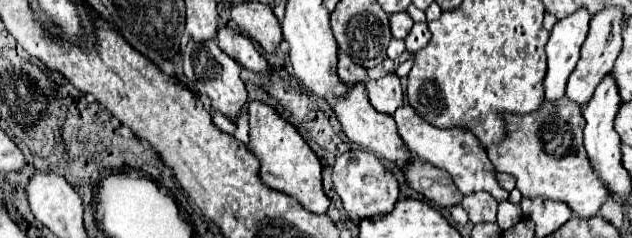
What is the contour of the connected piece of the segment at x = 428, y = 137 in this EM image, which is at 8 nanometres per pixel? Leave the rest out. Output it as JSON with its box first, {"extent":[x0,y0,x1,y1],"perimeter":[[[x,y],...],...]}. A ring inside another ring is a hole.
{"extent":[394,105,510,203],"perimeter":[[[402,105],[394,115],[394,121],[398,125],[398,133],[404,139],[406,147],[414,153],[414,157],[418,157],[420,161],[432,163],[434,167],[446,169],[452,177],[452,181],[456,183],[456,187],[464,193],[464,195],[472,195],[476,191],[488,191],[498,203],[508,201],[510,193],[504,191],[496,177],[494,177],[494,165],[490,163],[482,143],[466,129],[462,127],[454,127],[454,129],[438,129],[432,127],[430,123],[424,123],[422,117],[416,115],[416,111],[410,105]]]}

